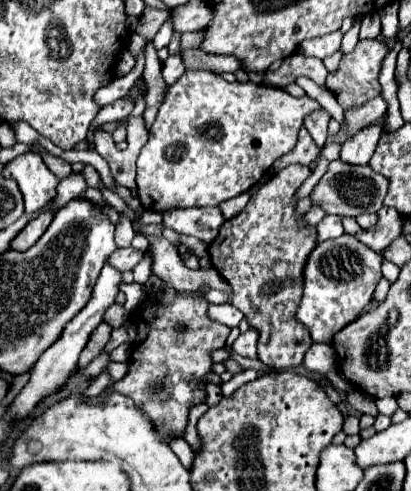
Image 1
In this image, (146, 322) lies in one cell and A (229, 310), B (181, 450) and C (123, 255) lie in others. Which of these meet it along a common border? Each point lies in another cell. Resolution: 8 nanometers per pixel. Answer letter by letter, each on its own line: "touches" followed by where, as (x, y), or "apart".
A: touches (215, 320)
B: touches (173, 435)
C: apart

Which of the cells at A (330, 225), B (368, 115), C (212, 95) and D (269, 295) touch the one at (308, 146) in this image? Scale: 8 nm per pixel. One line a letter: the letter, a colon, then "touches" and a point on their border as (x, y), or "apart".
A: apart
B: apart
C: touches (289, 151)
D: touches (289, 165)

